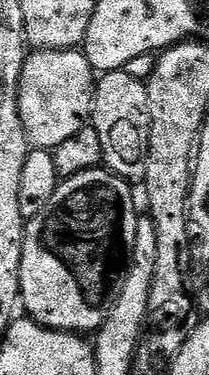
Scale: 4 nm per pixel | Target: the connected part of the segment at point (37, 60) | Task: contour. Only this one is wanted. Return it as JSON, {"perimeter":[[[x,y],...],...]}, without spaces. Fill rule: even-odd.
{"perimeter":[[[39,49],[26,56],[21,67],[21,82],[17,88],[17,106],[23,119],[25,133],[29,144],[35,149],[52,151],[66,139],[71,139],[75,131],[86,128],[93,112],[93,91],[95,88],[95,71],[89,66],[84,52],[72,49]]]}

